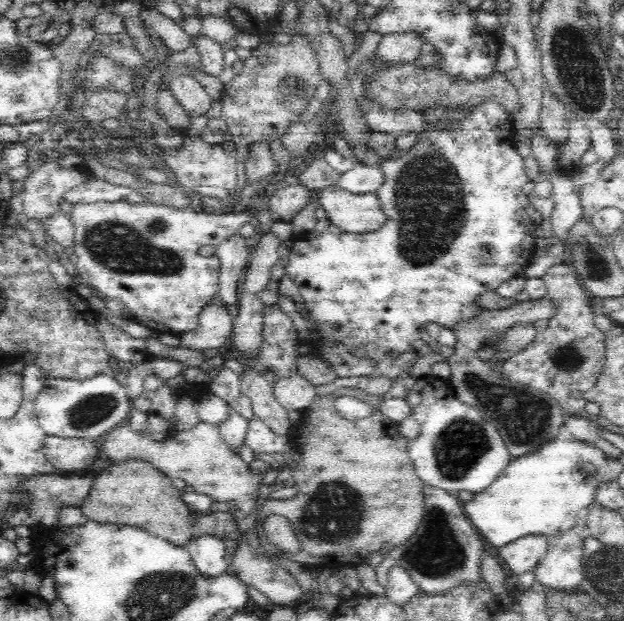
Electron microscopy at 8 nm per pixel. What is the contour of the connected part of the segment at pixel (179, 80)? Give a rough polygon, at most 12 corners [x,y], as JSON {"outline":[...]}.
{"outline":[[190,74],[177,75],[170,91],[190,116],[205,114],[212,99]]}

